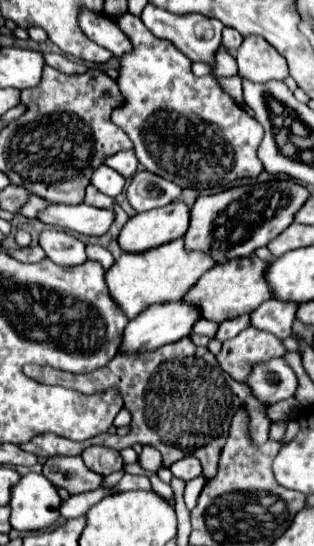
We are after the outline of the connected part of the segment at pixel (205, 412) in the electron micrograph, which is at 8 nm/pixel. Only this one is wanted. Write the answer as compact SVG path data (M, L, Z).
M188 336L178 342L160 346L158 350L152 352L116 354L104 368L98 368L88 374L72 374L50 366L24 366L24 374L42 384L64 386L70 390L78 390L80 394L100 394L106 390L116 390L124 400L124 408L130 410L132 414L130 432L126 436L118 436L118 434L110 436L112 442L100 442L100 436L90 438L86 442L72 442L56 434L40 434L32 438L28 444L20 446L26 452L36 454L38 458L76 456L82 454L82 450L92 444L102 444L114 450L122 450L138 442L142 446L148 444L160 450L166 468L172 462L192 454L202 462L204 476L212 478L218 468L220 450L228 436L230 418L234 416L240 404L244 404L250 414L252 442L264 444L268 440L268 432L272 424L272 420L266 414L268 406L260 404L260 400L252 396L252 390L246 384L232 380L220 368L218 360L208 348L196 346Z

